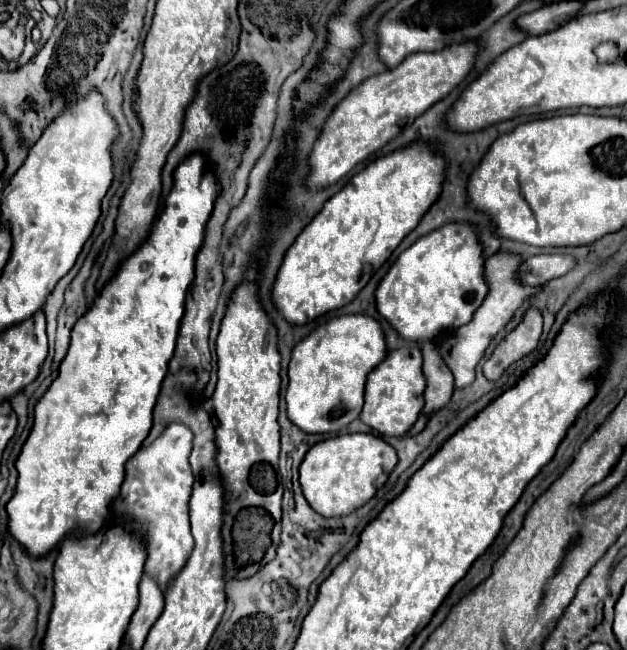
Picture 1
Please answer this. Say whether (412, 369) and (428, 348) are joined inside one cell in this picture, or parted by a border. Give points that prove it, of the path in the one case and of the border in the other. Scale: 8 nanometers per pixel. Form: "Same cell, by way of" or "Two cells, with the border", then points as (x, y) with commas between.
Two cells, with the border (419, 346), (420, 351), (422, 352), (423, 374), (425, 375), (427, 381), (427, 387), (423, 394), (425, 405), (422, 409), (421, 414)

